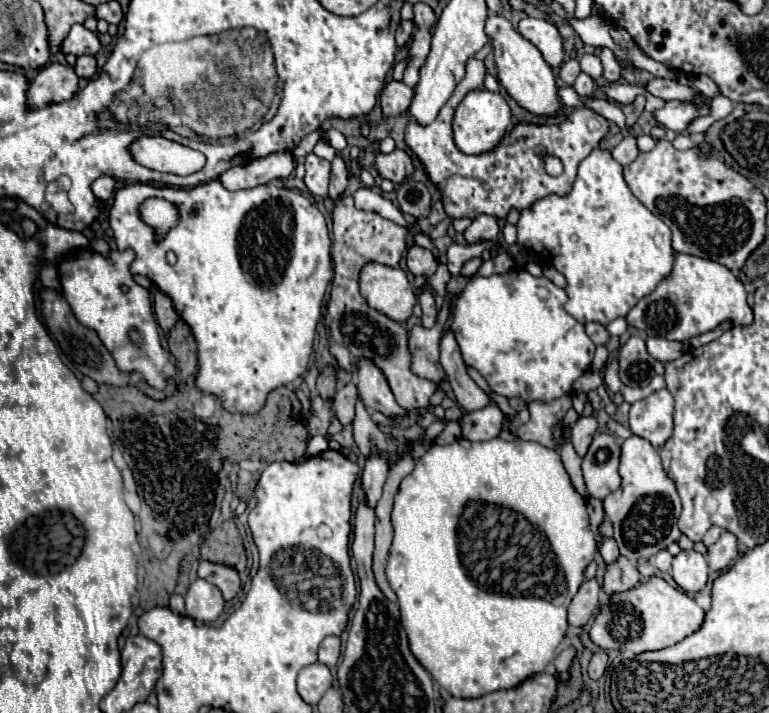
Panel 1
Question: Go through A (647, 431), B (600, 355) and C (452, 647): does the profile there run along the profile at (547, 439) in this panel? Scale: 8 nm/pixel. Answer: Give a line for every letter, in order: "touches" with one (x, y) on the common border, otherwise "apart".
A: apart
B: apart
C: touches (537, 442)

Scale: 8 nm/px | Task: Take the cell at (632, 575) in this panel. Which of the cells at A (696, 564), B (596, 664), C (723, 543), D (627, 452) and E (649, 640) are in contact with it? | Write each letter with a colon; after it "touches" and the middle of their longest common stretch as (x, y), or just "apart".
A: apart
B: apart
C: apart
D: touches (628, 558)
E: touches (627, 589)

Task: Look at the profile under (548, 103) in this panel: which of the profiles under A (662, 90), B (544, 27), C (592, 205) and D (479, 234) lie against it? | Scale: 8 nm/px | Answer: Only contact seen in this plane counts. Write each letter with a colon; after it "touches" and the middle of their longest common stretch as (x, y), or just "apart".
A: apart
B: touches (536, 47)
C: apart
D: apart

